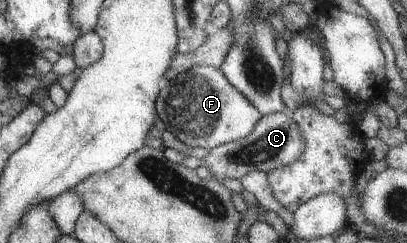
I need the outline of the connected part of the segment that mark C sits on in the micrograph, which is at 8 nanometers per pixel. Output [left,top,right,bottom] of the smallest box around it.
[202,112,304,181]

